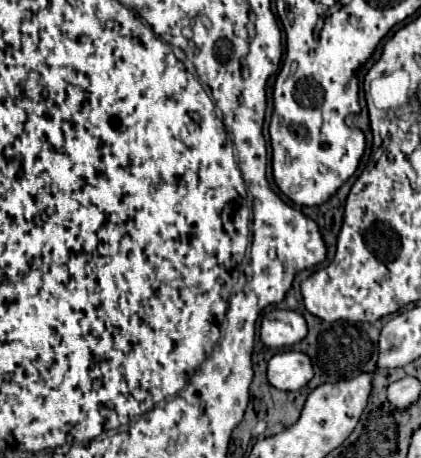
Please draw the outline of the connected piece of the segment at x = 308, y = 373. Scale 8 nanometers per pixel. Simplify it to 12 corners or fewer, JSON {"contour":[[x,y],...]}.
{"contour":[[276,353],[268,381],[298,391],[312,379],[306,353]]}

